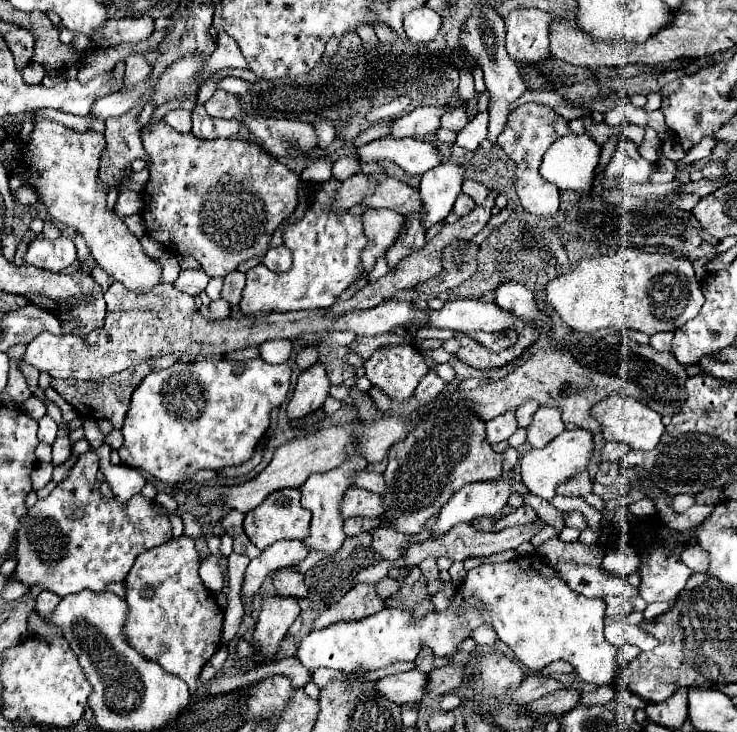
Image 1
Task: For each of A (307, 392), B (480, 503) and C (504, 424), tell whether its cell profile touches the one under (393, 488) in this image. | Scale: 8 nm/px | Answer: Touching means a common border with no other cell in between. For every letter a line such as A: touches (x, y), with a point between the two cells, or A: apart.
A: apart
B: touches (467, 484)
C: touches (485, 434)

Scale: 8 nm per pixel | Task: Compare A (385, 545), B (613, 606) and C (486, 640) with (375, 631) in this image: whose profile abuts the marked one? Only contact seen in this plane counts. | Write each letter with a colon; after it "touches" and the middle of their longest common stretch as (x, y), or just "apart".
A: apart
B: touches (605, 610)
C: touches (490, 626)

